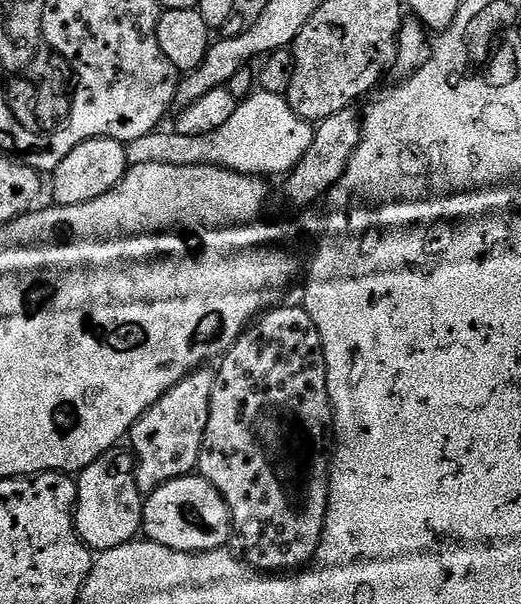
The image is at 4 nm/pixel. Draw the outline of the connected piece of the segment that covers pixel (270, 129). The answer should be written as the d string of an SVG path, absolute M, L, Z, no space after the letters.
M255 90L248 100L240 99L229 122L225 122L225 126L217 126L217 130L209 130L209 134L194 136L177 134L174 130L163 131L150 132L145 134L145 138L137 138L126 145L128 161L131 164L161 162L173 166L212 164L239 172L242 176L282 177L290 173L303 157L303 152L309 150L315 137L312 121L302 120L289 106L286 95L262 90Z

